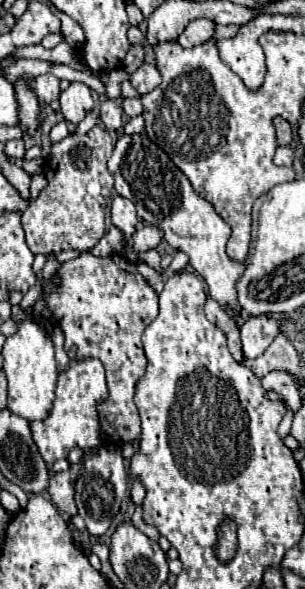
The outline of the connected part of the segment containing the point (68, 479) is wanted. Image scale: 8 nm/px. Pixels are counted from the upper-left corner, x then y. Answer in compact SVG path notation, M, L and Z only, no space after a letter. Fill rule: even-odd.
M83 460L73 464L73 469L69 471L63 471L63 473L55 473L51 477L51 483L47 487L49 495L51 495L51 501L57 509L61 509L63 513L67 513L69 517L73 517L77 513L77 507L75 507L75 501L73 501L73 485L75 485L75 479L77 475L81 473L83 467Z

